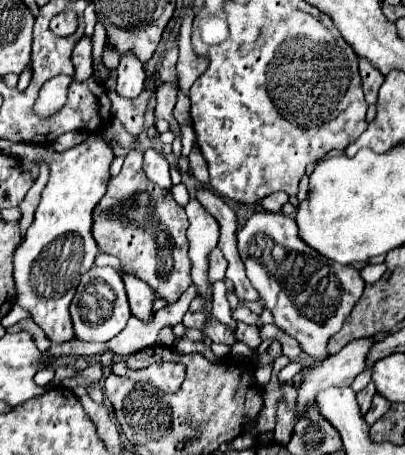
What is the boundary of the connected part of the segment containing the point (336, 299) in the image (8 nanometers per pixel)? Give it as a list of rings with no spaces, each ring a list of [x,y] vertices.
[[[261,211],[251,215],[237,233],[237,243],[247,277],[261,295],[265,307],[273,313],[275,325],[291,335],[315,363],[329,357],[327,343],[331,335],[343,327],[343,321],[365,289],[359,269],[333,263],[313,251],[299,239],[295,219],[283,213]]]

